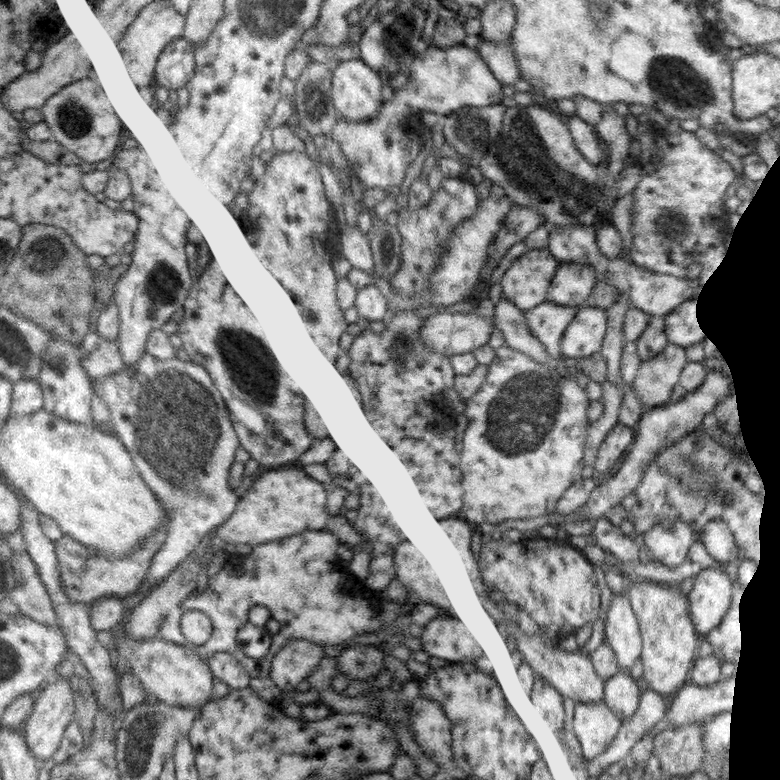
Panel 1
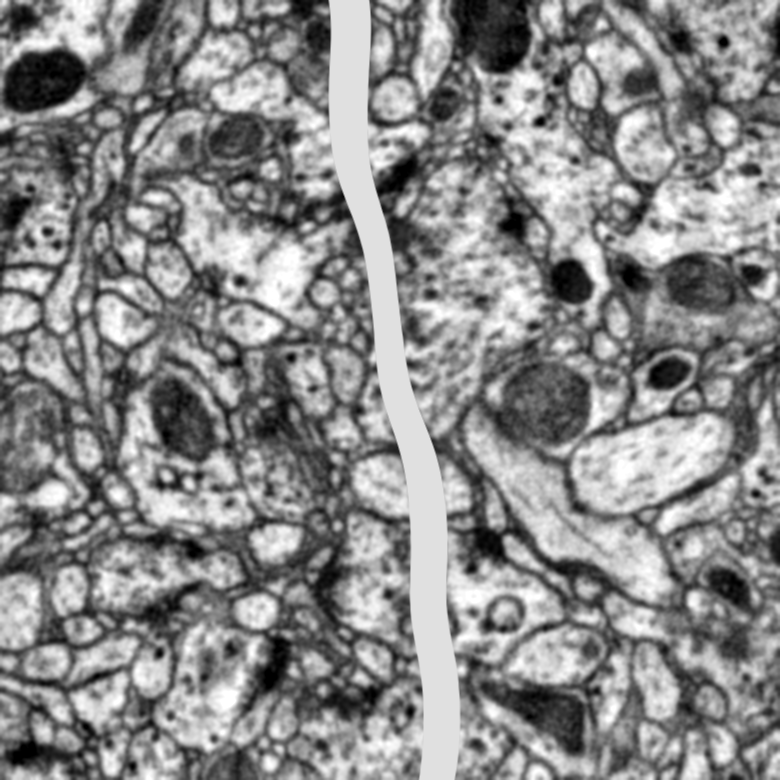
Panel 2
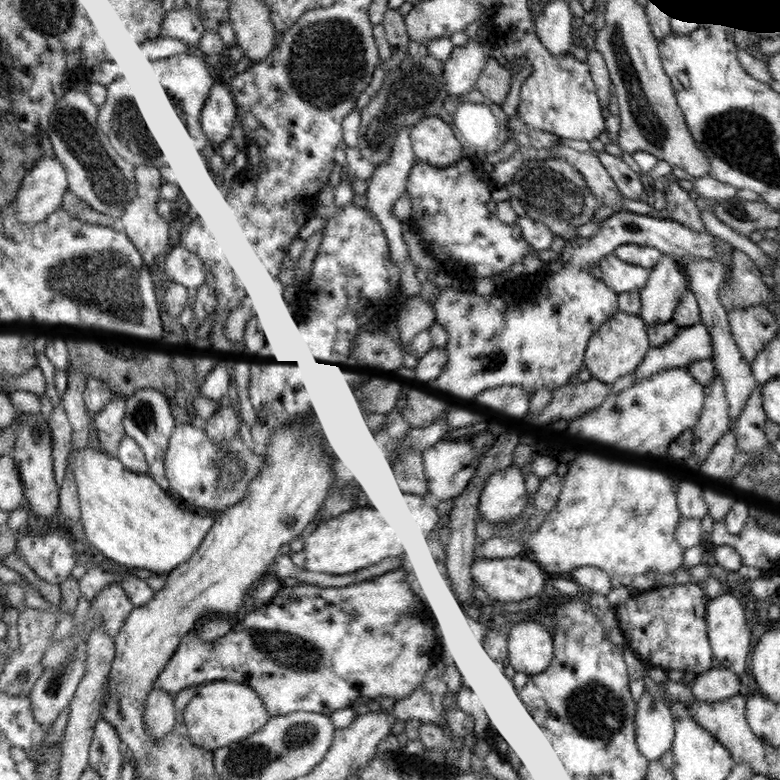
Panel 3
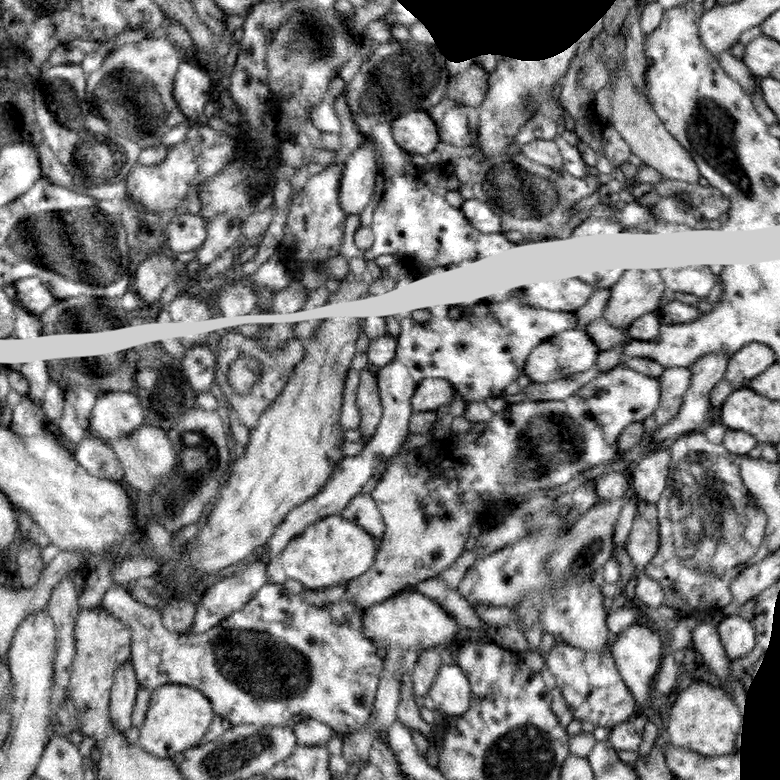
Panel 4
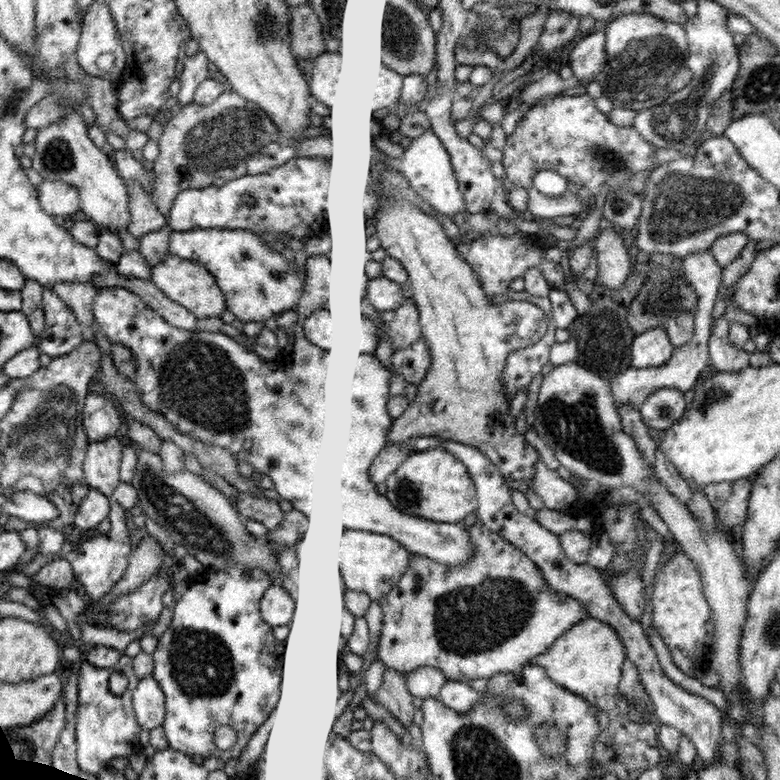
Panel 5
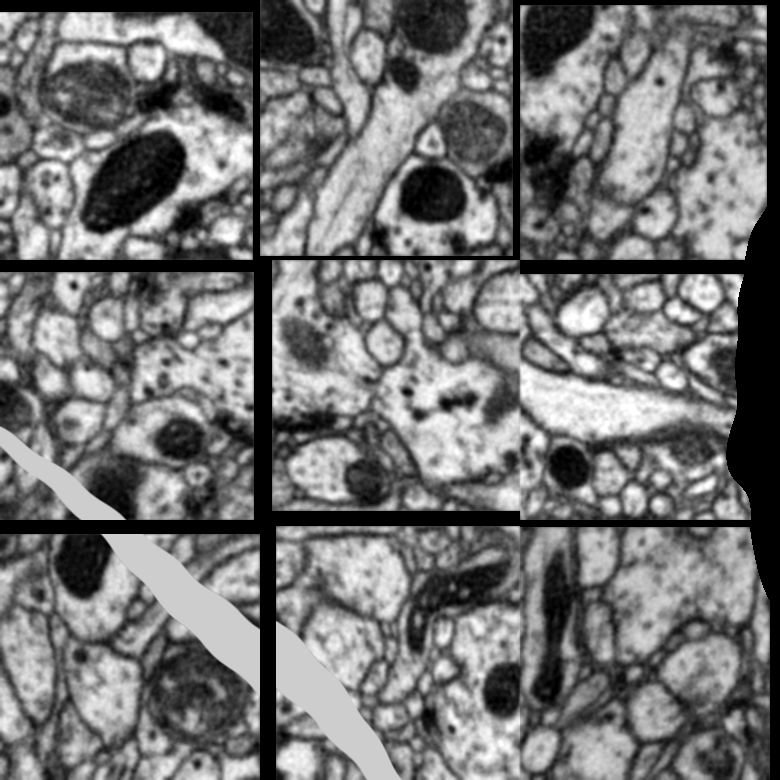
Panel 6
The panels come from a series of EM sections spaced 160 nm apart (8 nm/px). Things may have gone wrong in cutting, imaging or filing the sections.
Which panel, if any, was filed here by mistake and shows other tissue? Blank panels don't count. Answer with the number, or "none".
none

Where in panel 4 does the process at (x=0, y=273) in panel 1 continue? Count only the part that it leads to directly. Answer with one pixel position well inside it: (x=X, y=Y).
(x=33, y=294)

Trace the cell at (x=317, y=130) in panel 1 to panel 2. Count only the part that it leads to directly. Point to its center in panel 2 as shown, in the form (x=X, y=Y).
(x=443, y=109)

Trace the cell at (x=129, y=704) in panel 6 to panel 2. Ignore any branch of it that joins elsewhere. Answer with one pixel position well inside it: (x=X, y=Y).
(x=563, y=656)

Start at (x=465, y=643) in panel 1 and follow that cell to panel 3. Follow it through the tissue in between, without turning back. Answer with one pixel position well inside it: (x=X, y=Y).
(x=529, y=648)

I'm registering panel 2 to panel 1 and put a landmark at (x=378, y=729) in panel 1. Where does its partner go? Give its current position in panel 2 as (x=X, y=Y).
(x=299, y=701)

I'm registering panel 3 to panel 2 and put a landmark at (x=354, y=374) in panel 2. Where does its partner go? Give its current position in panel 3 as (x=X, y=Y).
(x=418, y=411)

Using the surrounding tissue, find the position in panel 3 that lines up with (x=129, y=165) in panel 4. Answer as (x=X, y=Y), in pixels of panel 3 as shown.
(x=140, y=197)

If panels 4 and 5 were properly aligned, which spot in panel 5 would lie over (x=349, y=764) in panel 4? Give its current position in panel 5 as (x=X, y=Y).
(x=403, y=703)

